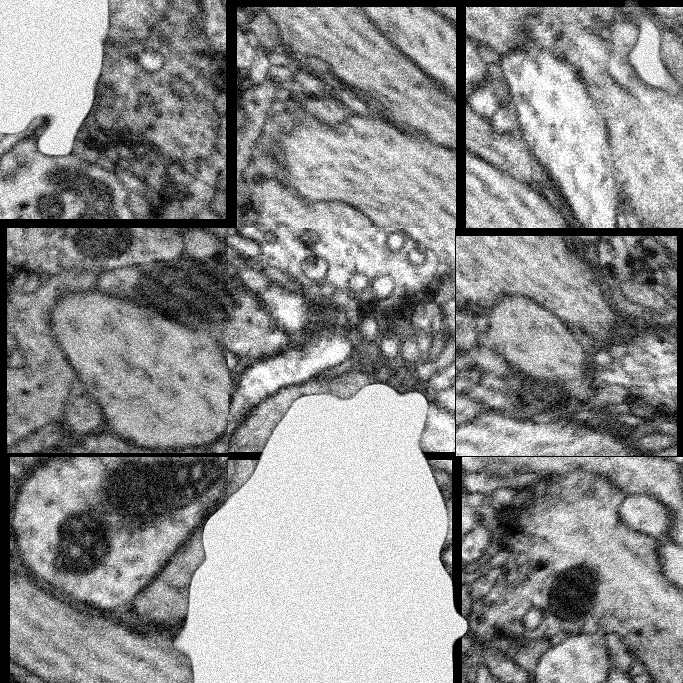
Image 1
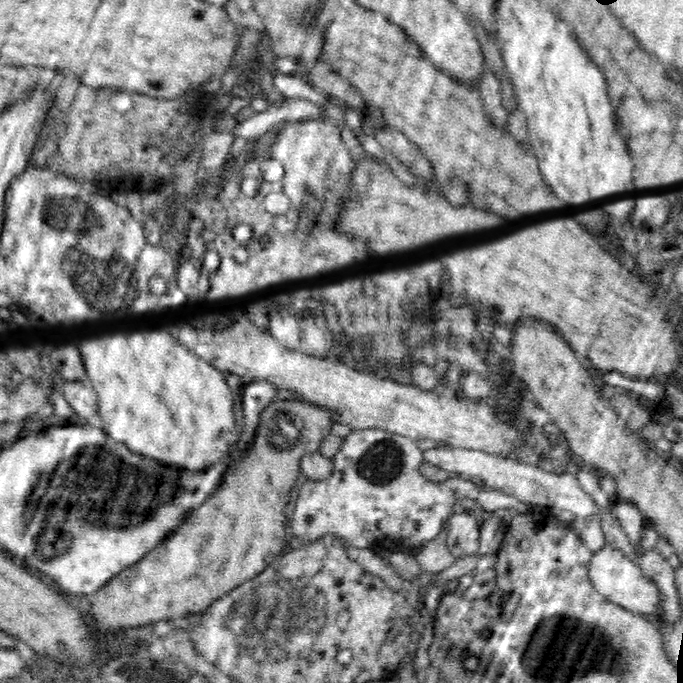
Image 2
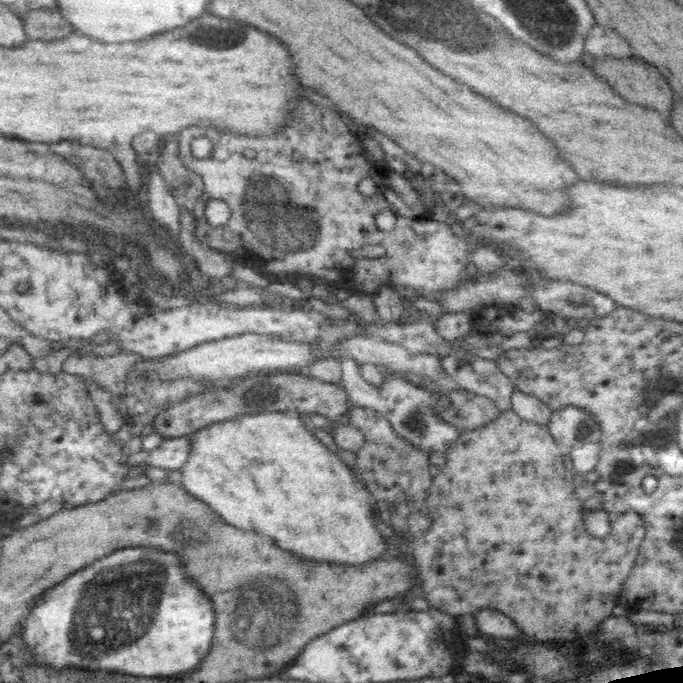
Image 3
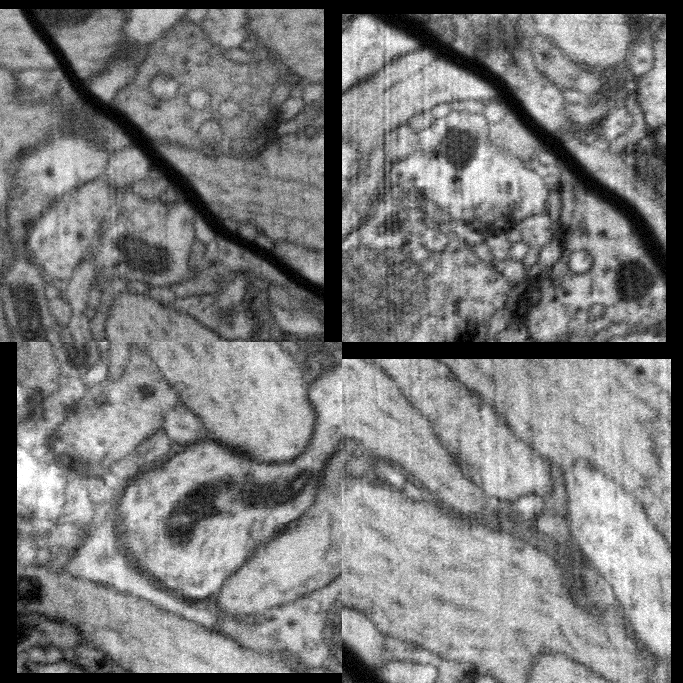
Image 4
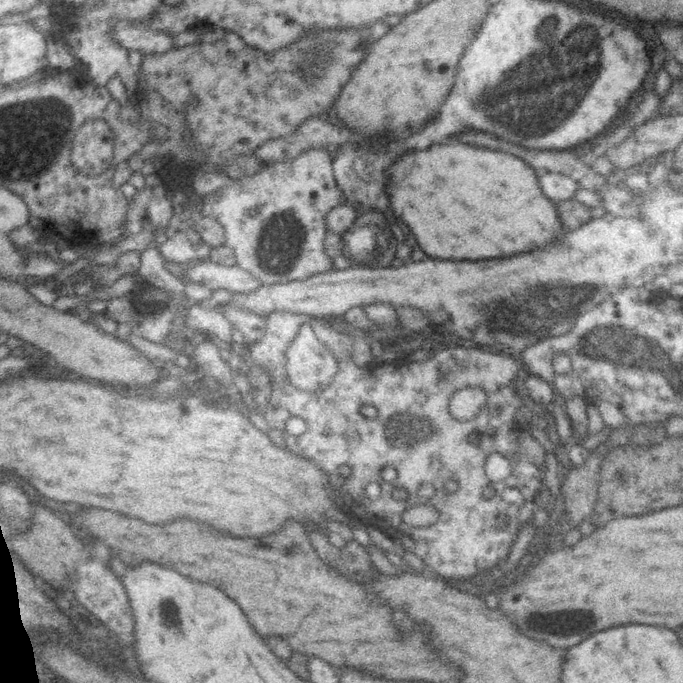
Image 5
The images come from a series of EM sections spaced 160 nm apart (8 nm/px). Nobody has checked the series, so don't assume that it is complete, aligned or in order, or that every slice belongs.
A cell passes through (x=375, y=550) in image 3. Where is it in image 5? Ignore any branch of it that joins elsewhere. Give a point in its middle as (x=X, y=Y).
(x=459, y=202)

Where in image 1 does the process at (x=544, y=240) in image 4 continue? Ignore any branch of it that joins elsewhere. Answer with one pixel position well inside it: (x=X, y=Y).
(x=470, y=549)

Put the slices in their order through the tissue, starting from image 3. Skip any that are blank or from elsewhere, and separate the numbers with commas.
3, 5, 2, 1, 4

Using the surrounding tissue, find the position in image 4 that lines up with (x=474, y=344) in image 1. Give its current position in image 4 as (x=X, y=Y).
(x=523, y=37)

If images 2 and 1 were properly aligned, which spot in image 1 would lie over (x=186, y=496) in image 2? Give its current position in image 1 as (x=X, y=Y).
(x=209, y=492)

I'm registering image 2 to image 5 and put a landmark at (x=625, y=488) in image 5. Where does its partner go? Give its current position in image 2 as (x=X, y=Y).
(x=137, y=134)

